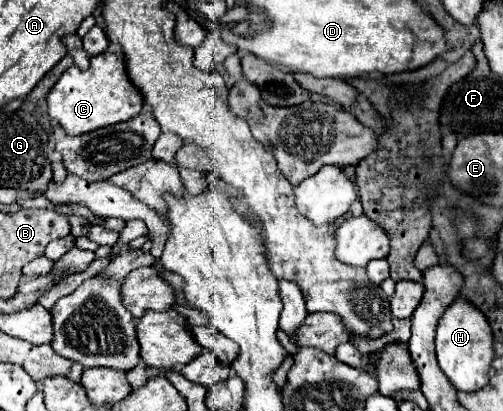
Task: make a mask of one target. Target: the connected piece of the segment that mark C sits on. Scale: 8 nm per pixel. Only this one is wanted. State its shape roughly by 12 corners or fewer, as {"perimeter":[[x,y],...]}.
{"perimeter":[[122,52],[70,66],[48,116],[80,136],[140,114]]}

